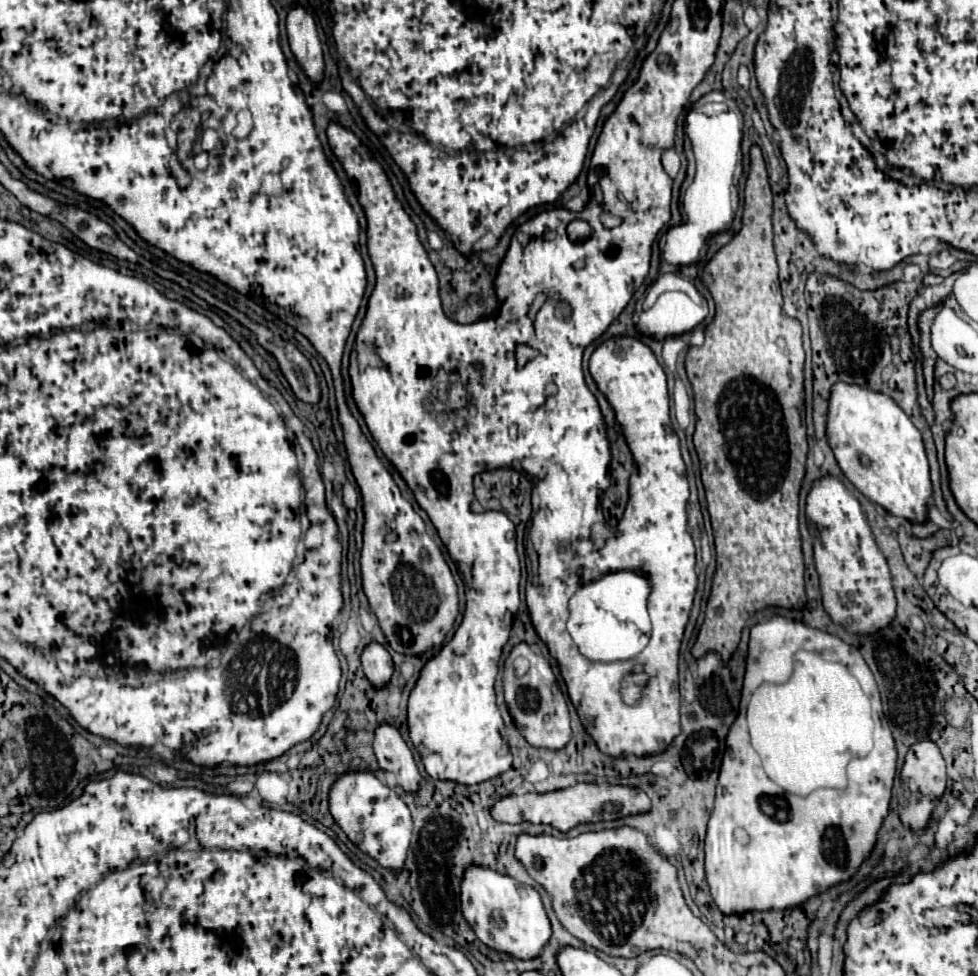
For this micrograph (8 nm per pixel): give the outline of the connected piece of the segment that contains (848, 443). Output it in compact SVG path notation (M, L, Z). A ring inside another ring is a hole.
M843 382L835 384L831 390L831 400L829 400L827 438L839 468L863 496L867 496L873 504L881 506L885 512L893 516L907 518L913 524L927 522L927 508L933 496L933 486L931 486L929 460L925 454L921 432L889 396L881 392L873 392L857 384L843 384Z

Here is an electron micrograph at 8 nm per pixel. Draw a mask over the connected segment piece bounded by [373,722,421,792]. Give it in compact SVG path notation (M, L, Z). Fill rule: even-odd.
M383 722L375 730L375 740L373 740L373 750L379 762L379 768L385 772L393 772L397 776L397 784L403 790L417 790L419 788L419 770L415 766L413 754L409 746L405 744L401 732L389 724Z

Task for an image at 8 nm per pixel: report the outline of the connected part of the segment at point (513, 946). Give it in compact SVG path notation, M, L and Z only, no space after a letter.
M471 864L463 872L461 910L483 944L515 958L535 958L551 936L551 924L537 890L481 864Z

